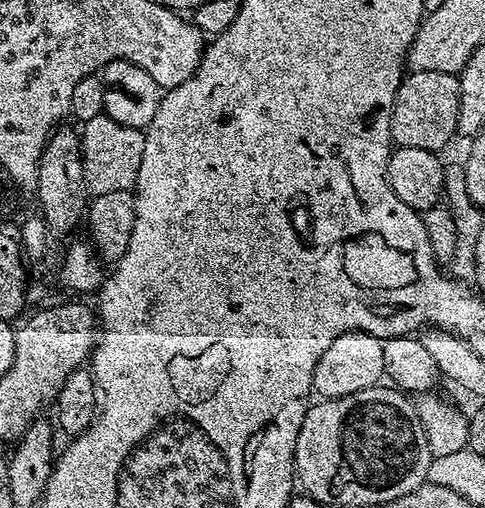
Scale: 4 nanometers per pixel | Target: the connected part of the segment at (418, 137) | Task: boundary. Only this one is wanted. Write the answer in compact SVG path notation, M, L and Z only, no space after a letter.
M409 70L400 80L392 106L390 133L393 144L396 147L443 152L443 147L457 138L459 92L460 80L457 76L437 71Z

